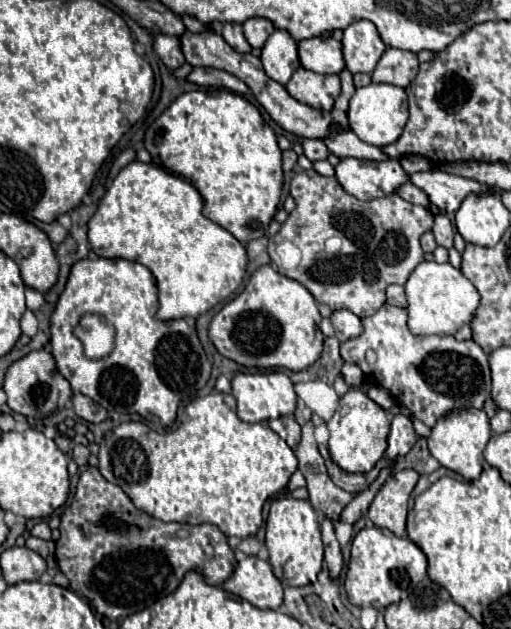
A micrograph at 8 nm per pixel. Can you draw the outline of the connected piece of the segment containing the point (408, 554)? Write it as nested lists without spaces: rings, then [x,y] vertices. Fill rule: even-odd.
[[[367,526],[357,532],[351,546],[351,560],[345,578],[345,590],[349,602],[355,606],[373,606],[377,610],[399,602],[403,594],[413,592],[413,588],[427,576],[427,556],[409,538],[399,538],[389,530],[377,526]]]

